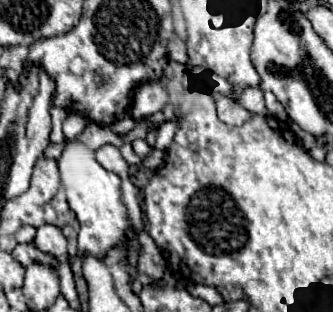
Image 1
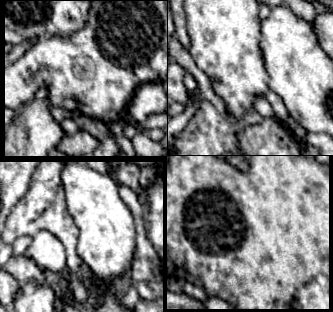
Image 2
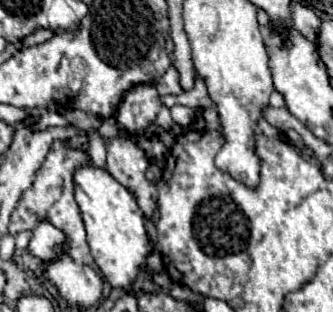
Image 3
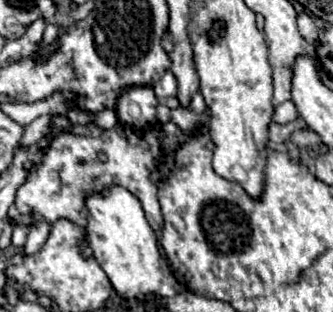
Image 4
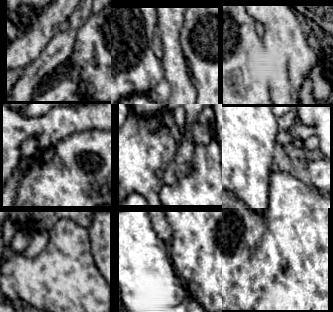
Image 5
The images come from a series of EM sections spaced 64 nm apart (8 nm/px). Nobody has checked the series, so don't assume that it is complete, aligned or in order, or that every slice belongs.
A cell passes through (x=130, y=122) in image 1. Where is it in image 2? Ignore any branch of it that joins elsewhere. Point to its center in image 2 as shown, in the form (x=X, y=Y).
(x=162, y=121)

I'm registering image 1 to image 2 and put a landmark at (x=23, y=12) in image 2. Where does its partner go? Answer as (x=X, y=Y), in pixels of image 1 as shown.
(x=19, y=12)

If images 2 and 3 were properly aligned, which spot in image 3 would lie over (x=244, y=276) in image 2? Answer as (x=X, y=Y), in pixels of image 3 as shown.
(x=249, y=279)

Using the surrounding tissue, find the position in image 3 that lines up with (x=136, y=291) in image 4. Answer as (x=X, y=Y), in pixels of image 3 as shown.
(x=134, y=292)

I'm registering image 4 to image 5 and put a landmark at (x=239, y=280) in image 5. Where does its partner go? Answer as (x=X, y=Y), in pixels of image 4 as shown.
(x=249, y=280)

